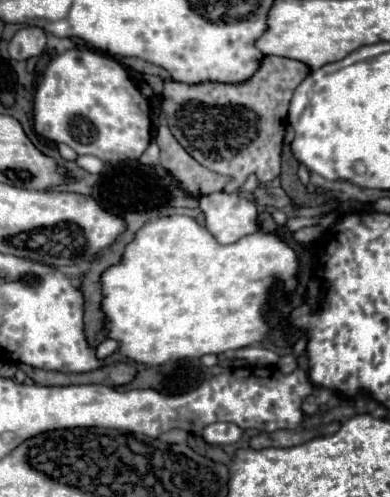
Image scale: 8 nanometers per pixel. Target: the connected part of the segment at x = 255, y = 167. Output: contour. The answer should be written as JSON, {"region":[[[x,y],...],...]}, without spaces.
{"region":[[[265,55],[261,59],[259,69],[253,77],[249,77],[243,83],[177,83],[177,81],[165,81],[163,85],[163,113],[167,117],[167,125],[173,133],[173,137],[179,141],[179,145],[203,167],[229,177],[225,191],[237,193],[239,187],[247,181],[249,175],[257,175],[259,183],[265,185],[279,177],[281,173],[281,147],[283,147],[283,133],[287,125],[287,109],[291,95],[295,87],[307,77],[311,69],[301,63],[287,57],[273,57]]]}

